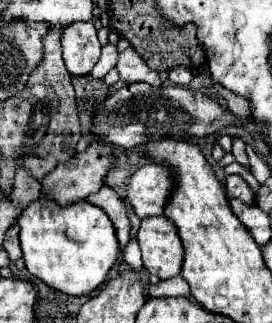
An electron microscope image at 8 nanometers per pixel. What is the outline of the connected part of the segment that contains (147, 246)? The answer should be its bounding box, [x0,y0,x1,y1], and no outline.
[138,217,184,279]

